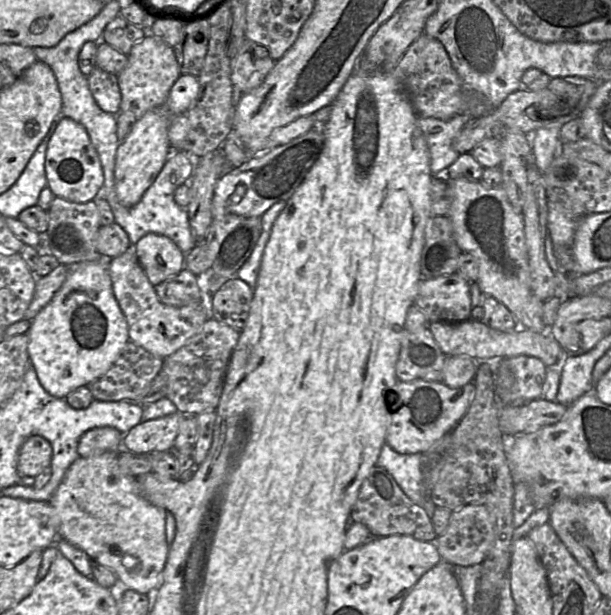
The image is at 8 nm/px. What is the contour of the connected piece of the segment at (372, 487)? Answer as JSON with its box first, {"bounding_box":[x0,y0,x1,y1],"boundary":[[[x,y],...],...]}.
{"bounding_box":[351,466,437,542],"boundary":[[[379,466],[373,467],[364,479],[357,500],[352,508],[351,518],[355,522],[365,524],[374,537],[406,534],[419,540],[431,542],[435,542],[437,537],[432,517],[422,506],[413,502],[404,493],[386,469]]]}

